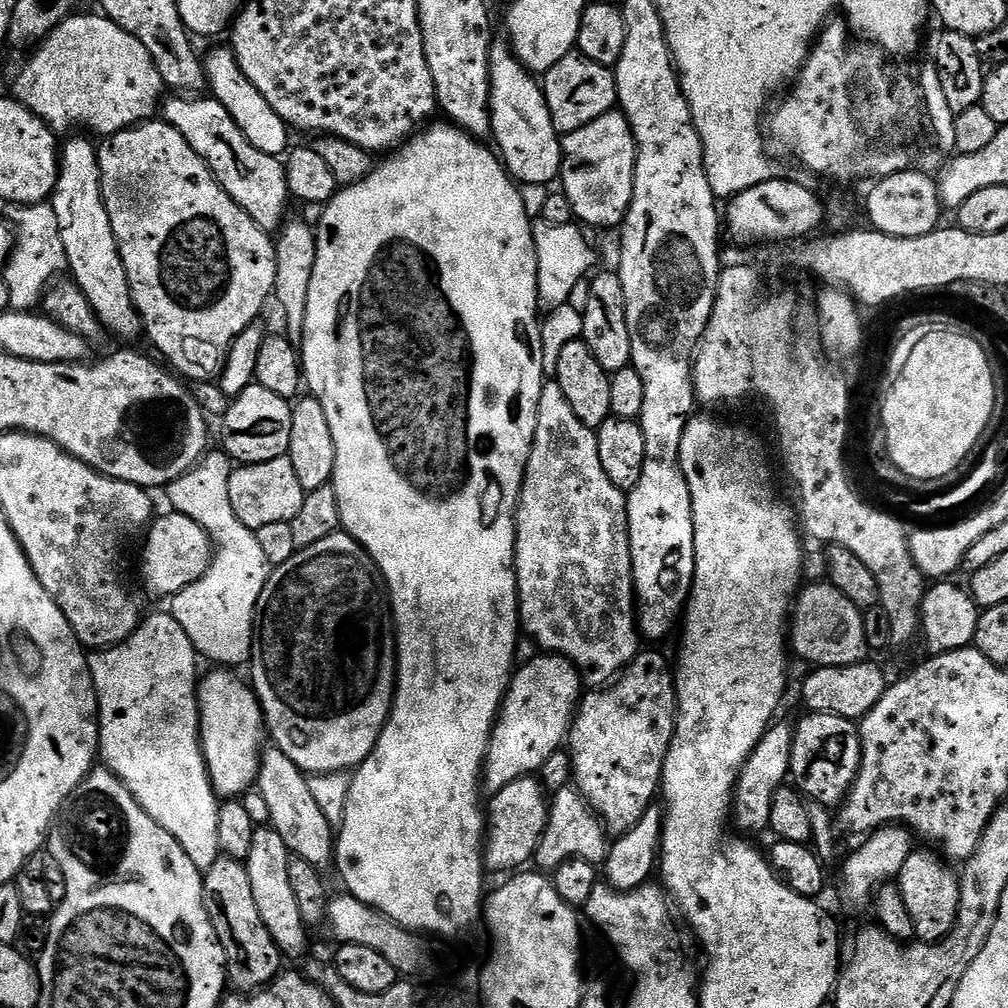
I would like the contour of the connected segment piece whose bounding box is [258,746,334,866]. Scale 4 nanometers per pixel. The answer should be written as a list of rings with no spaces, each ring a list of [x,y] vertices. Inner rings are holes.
[[[275,746],[263,749],[260,757],[258,773],[258,791],[266,798],[266,807],[270,809],[268,824],[279,834],[282,842],[286,842],[292,856],[300,856],[307,864],[321,866],[333,859],[334,856],[334,826],[314,802],[310,794],[308,780],[300,768],[282,754]]]

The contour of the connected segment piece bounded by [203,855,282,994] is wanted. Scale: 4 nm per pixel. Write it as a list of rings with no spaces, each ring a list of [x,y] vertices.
[[[221,855],[219,860],[210,866],[210,870],[203,873],[204,877],[204,909],[214,926],[214,934],[224,951],[224,966],[226,969],[226,980],[232,984],[237,993],[251,994],[262,988],[268,987],[277,976],[281,975],[280,960],[282,953],[277,947],[272,935],[265,928],[262,916],[258,914],[258,906],[254,906],[254,892],[250,890],[248,878],[248,865],[242,860],[231,860],[226,855]]]

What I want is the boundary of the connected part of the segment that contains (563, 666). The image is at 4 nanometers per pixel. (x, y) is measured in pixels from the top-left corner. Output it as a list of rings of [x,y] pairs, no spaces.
[[[536,654],[529,664],[515,669],[500,704],[492,737],[488,743],[488,759],[484,761],[482,784],[489,793],[500,792],[510,782],[539,773],[550,754],[561,751],[576,706],[582,699],[582,677],[563,656]]]

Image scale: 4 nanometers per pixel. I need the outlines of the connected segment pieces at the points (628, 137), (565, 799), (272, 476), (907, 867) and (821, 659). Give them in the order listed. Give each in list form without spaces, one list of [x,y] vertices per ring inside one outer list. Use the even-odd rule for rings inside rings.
[[[619,110],[602,114],[602,118],[594,118],[590,126],[582,126],[582,130],[574,130],[563,137],[558,180],[559,183],[564,183],[562,193],[569,200],[573,217],[581,225],[589,224],[592,228],[613,228],[613,230],[623,225],[634,194],[635,169],[636,139],[630,130],[630,122]]]
[[[569,786],[558,790],[551,797],[548,818],[536,844],[534,864],[540,870],[555,870],[559,864],[565,864],[567,860],[585,860],[600,866],[608,855],[609,847],[610,840],[605,833],[604,825],[600,823],[596,813],[584,803],[575,787]]]
[[[287,454],[270,458],[270,462],[240,464],[230,474],[230,506],[234,506],[234,514],[238,514],[240,521],[253,530],[270,526],[270,522],[292,521],[298,510],[302,510],[305,495]]]
[[[914,850],[908,855],[906,862],[902,862],[898,877],[898,895],[903,911],[910,921],[910,928],[912,924],[917,938],[920,939],[917,941],[924,944],[934,944],[943,940],[956,922],[958,892],[954,887],[954,876],[944,869],[945,861],[939,855],[936,856]]]
[[[831,583],[812,584],[795,597],[790,612],[790,648],[816,668],[837,668],[859,664],[865,659],[864,618]],[[804,592],[804,593],[803,593]]]

